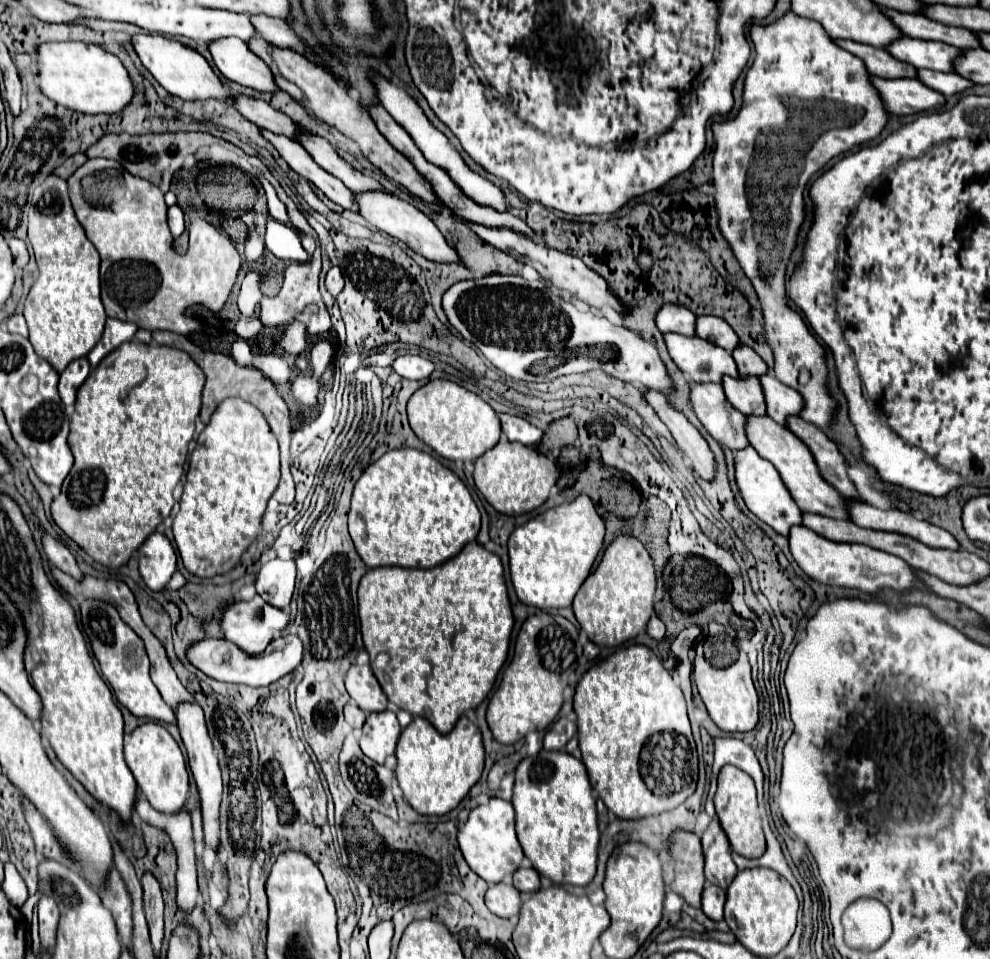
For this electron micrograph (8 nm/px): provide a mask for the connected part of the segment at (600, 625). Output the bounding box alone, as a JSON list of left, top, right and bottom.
[573,535,655,647]

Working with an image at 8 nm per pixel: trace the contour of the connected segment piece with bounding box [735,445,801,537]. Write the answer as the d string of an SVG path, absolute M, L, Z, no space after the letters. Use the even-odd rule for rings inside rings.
M751 445L735 451L735 481L747 509L761 521L771 525L777 533L787 537L791 525L801 525L801 509L797 507L797 503L793 503L787 487L781 483L777 469L763 457L759 457L759 453Z

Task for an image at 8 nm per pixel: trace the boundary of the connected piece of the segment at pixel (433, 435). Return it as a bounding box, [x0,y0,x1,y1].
[407,379,501,461]

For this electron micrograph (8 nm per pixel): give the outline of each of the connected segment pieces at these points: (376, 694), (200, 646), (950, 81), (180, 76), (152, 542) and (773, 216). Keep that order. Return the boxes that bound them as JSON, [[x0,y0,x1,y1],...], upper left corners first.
[[345,665,387,713],[189,635,303,687],[917,69,973,97],[133,35,229,101],[139,531,177,591],[711,11,889,427]]

